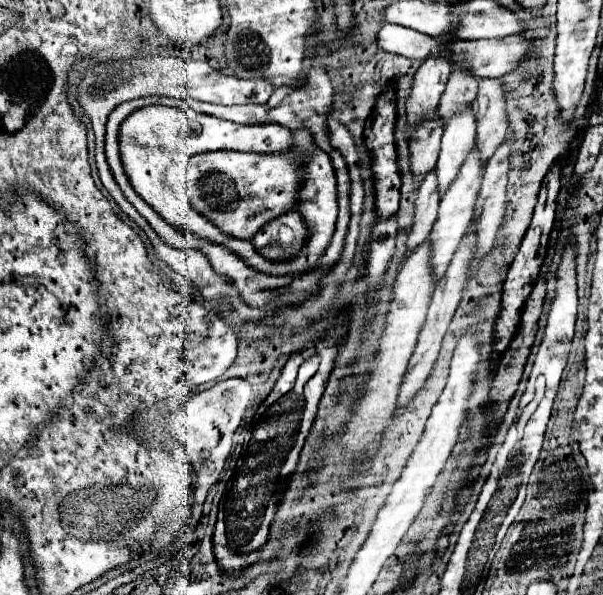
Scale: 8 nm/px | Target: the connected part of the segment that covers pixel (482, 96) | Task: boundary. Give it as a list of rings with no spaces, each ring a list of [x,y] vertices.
[[[480,78],[474,114],[478,118],[476,142],[486,150],[486,160],[494,150],[506,140],[508,116],[506,116],[506,96],[500,78]]]

